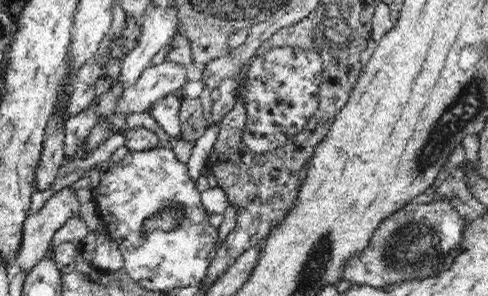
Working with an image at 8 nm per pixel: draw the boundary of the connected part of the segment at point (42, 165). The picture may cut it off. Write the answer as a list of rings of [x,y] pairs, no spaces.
[[[62,91],[57,97],[53,115],[48,121],[46,139],[44,141],[39,165],[36,169],[36,183],[39,191],[47,191],[59,175],[59,167],[63,165],[65,153],[64,123],[68,113],[71,93]]]

